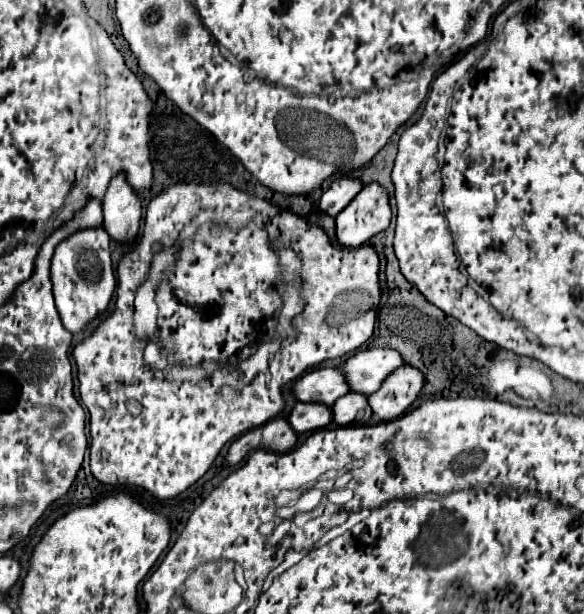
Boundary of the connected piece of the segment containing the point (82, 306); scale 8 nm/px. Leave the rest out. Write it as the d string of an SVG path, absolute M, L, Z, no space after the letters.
M103 226L83 228L65 238L61 244L57 244L53 252L51 282L53 282L55 306L59 310L63 326L73 334L85 330L85 326L97 316L103 316L111 302L115 290L115 274L111 266L109 242L111 238Z

